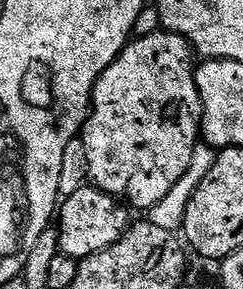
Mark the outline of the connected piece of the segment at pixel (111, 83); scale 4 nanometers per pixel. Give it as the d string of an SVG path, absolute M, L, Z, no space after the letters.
M159 29L152 31L149 35L133 38L124 51L116 58L112 64L104 70L102 77L96 83L92 91L92 109L88 116L88 122L84 124L82 136L85 141L86 157L89 159L88 179L95 186L115 197L125 195L129 204L137 203L140 207L152 207L155 203L160 203L176 186L180 183L180 178L192 167L192 158L196 155L196 142L202 139L202 120L204 118L204 102L200 99L200 84L198 82L198 67L192 64L194 48L184 36L176 31Z

